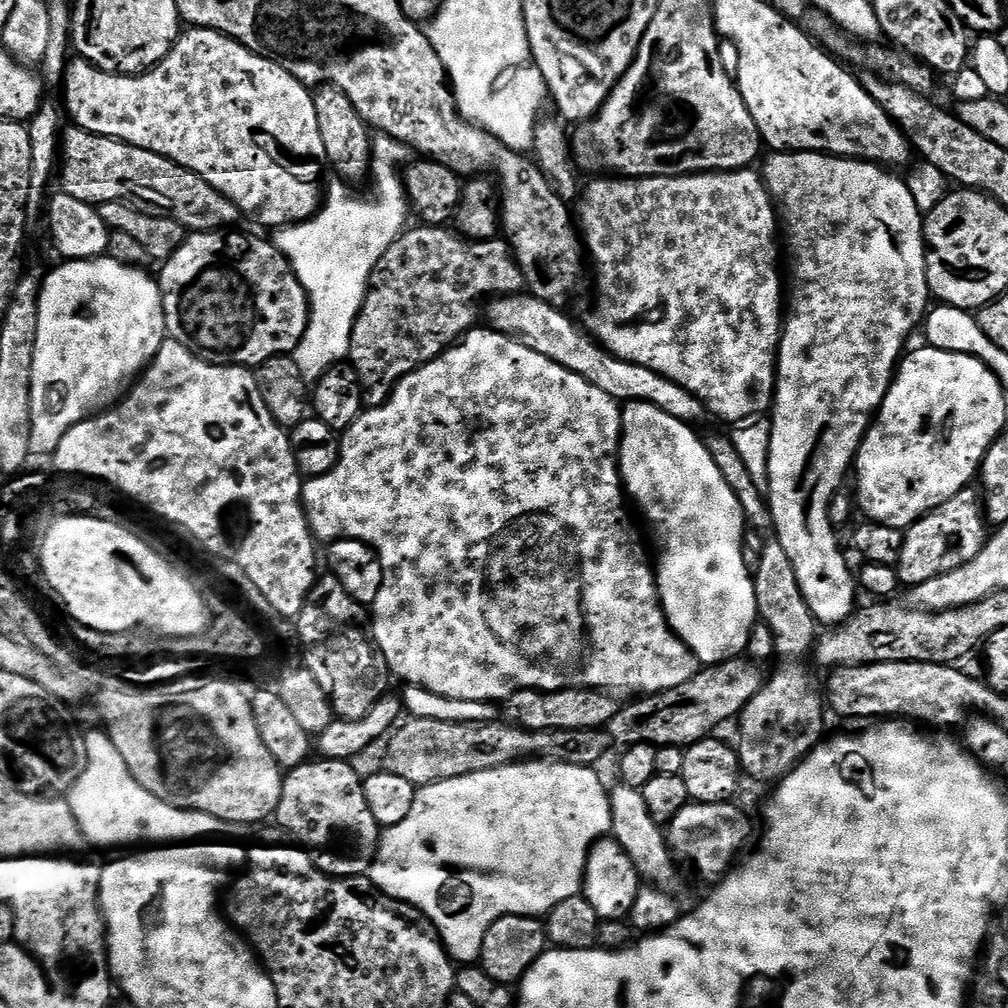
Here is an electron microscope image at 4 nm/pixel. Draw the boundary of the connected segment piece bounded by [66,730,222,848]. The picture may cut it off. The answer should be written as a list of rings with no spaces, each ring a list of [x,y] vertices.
[[[107,731],[84,732],[86,742],[86,766],[74,782],[74,786],[67,793],[66,799],[72,813],[74,814],[78,826],[82,830],[85,840],[89,845],[100,848],[128,848],[131,844],[136,846],[171,846],[177,842],[200,842],[209,835],[208,828],[220,828],[222,821],[218,818],[199,812],[199,810],[186,810],[178,806],[170,806],[162,802],[150,790],[143,788],[137,780],[130,774],[126,762],[122,762],[122,754],[114,746],[114,742],[109,738]]]

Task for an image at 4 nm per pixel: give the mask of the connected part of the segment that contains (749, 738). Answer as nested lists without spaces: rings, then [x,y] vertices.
[[[786,662],[765,679],[763,688],[737,716],[741,771],[758,782],[782,780],[823,741],[824,700],[813,692],[812,678],[800,662]]]

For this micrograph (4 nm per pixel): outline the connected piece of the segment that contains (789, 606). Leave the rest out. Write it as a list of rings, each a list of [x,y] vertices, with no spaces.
[[[727,433],[706,436],[704,441],[714,458],[715,466],[726,479],[726,484],[734,490],[735,497],[742,506],[747,525],[764,538],[763,548],[760,551],[760,564],[756,573],[753,573],[757,615],[764,624],[770,626],[771,633],[774,634],[777,655],[790,660],[800,658],[813,649],[818,635],[818,622],[813,618],[812,611],[802,597],[794,566],[791,565],[786,550],[775,536],[773,516],[768,508],[767,499],[761,487],[759,490],[757,479],[750,474],[749,468],[739,457],[738,450],[734,448],[731,437]]]

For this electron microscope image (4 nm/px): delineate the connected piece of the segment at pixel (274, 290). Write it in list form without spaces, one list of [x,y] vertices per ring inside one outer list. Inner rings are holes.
[[[221,230],[219,232],[194,232],[191,233],[174,250],[169,260],[163,261],[164,268],[158,275],[160,293],[164,295],[164,317],[168,327],[167,335],[173,340],[182,342],[187,348],[192,349],[203,360],[210,360],[213,364],[231,364],[233,366],[258,366],[275,356],[286,356],[295,353],[298,342],[308,329],[308,314],[310,305],[308,294],[302,282],[298,280],[292,269],[292,263],[279,252],[271,239],[263,240],[260,236],[251,236],[248,232],[236,232],[237,230]]]

